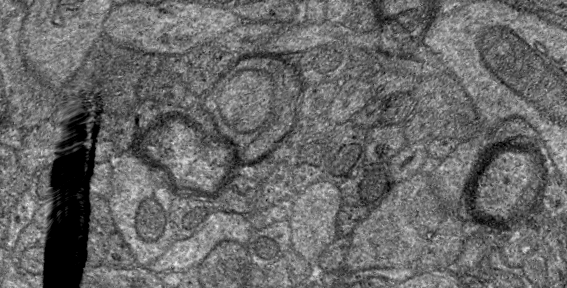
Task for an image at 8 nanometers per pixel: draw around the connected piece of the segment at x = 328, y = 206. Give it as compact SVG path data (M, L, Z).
M321 180L308 186L293 198L293 209L288 219L292 236L292 250L315 266L324 250L339 236L336 219L343 205L339 186Z

